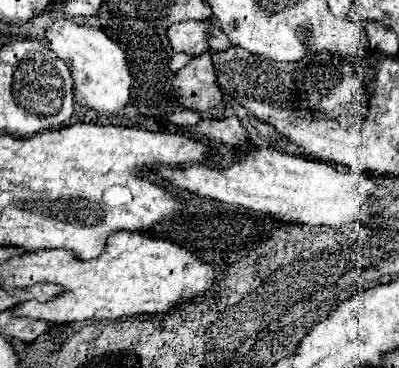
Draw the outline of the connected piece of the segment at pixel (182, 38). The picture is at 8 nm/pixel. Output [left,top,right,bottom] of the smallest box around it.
[166,21,210,57]

